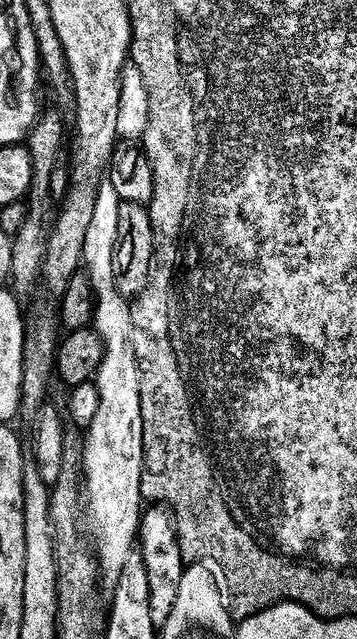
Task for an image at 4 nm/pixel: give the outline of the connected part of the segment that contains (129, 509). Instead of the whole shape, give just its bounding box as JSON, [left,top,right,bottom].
[82,181,145,591]

